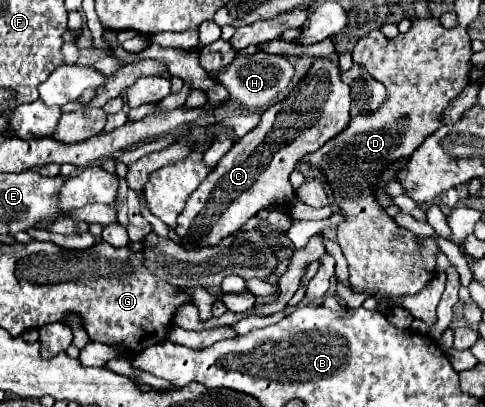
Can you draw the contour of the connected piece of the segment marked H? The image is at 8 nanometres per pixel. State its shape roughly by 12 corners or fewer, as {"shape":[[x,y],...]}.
{"shape":[[238,56],[222,76],[230,98],[268,106],[296,70],[286,56]]}

